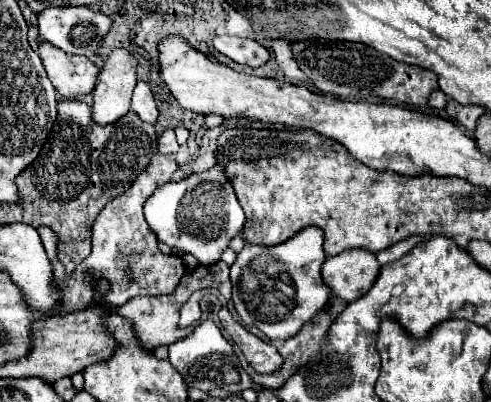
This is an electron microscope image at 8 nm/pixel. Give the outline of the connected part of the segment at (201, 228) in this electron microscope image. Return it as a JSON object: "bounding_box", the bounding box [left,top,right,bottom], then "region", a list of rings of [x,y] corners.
{"bounding_box":[145,166,245,266],"region":[[[213,166],[205,172],[161,186],[145,202],[145,220],[161,242],[185,254],[193,254],[203,266],[219,262],[231,238],[239,236],[245,226],[245,214],[229,178],[225,178],[225,166]]]}

